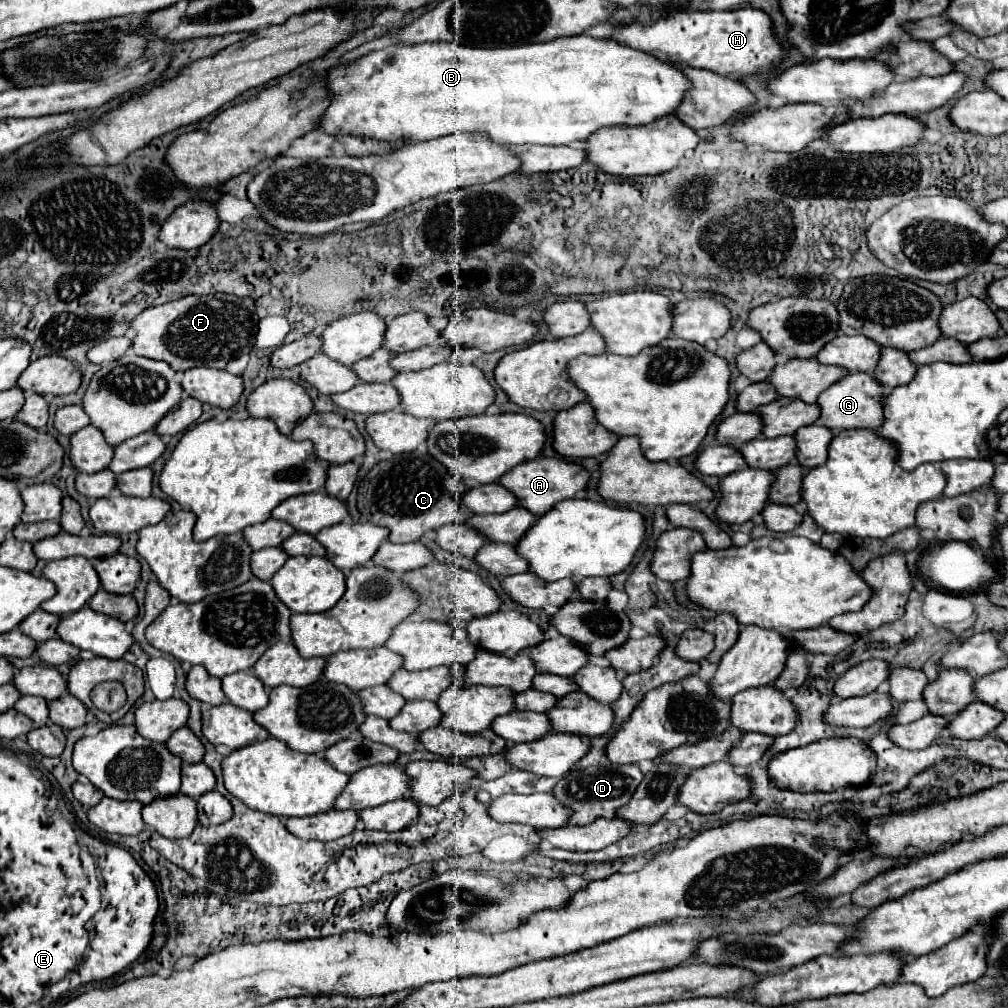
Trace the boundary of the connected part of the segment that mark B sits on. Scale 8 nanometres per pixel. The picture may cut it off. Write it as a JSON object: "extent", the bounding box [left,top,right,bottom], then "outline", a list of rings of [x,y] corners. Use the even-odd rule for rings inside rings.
{"extent":[321,34,691,144],"outline":[[[585,34],[577,36],[561,36],[543,44],[525,44],[525,46],[500,46],[497,48],[483,48],[482,46],[470,46],[453,44],[453,42],[427,42],[427,44],[417,44],[417,46],[387,46],[377,52],[363,54],[359,62],[351,62],[349,66],[335,66],[327,78],[327,86],[333,92],[333,102],[327,108],[327,112],[321,118],[321,128],[327,134],[359,134],[359,136],[369,136],[377,140],[411,140],[411,142],[425,142],[433,140],[439,136],[455,134],[455,132],[487,132],[489,138],[497,144],[583,144],[587,138],[601,130],[601,128],[611,128],[611,126],[643,126],[649,124],[657,118],[671,116],[683,102],[685,94],[691,90],[689,78],[683,74],[683,70],[671,62],[663,62],[659,58],[653,58],[647,52],[633,50],[629,46],[623,46],[611,38],[593,38]]]}

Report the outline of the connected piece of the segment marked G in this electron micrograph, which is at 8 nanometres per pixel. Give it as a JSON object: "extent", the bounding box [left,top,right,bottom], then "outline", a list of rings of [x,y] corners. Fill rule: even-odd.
{"extent":[817,372,883,430],"outline":[[[853,372],[843,376],[839,382],[823,390],[817,398],[817,404],[821,408],[821,424],[829,430],[849,430],[849,428],[865,428],[865,430],[877,430],[883,424],[883,406],[881,406],[881,386],[871,374]]]}

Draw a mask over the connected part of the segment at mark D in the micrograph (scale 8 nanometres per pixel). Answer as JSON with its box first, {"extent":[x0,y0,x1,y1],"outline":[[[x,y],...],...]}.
{"extent":[553,762,643,826],"outline":[[[601,762],[599,766],[589,766],[585,770],[577,770],[577,772],[563,776],[555,784],[553,794],[555,798],[559,798],[559,802],[563,802],[563,806],[573,810],[569,824],[587,826],[595,822],[597,818],[615,818],[615,810],[629,802],[629,798],[633,796],[641,780],[643,780],[643,774],[637,764],[619,766],[619,764]]]}

